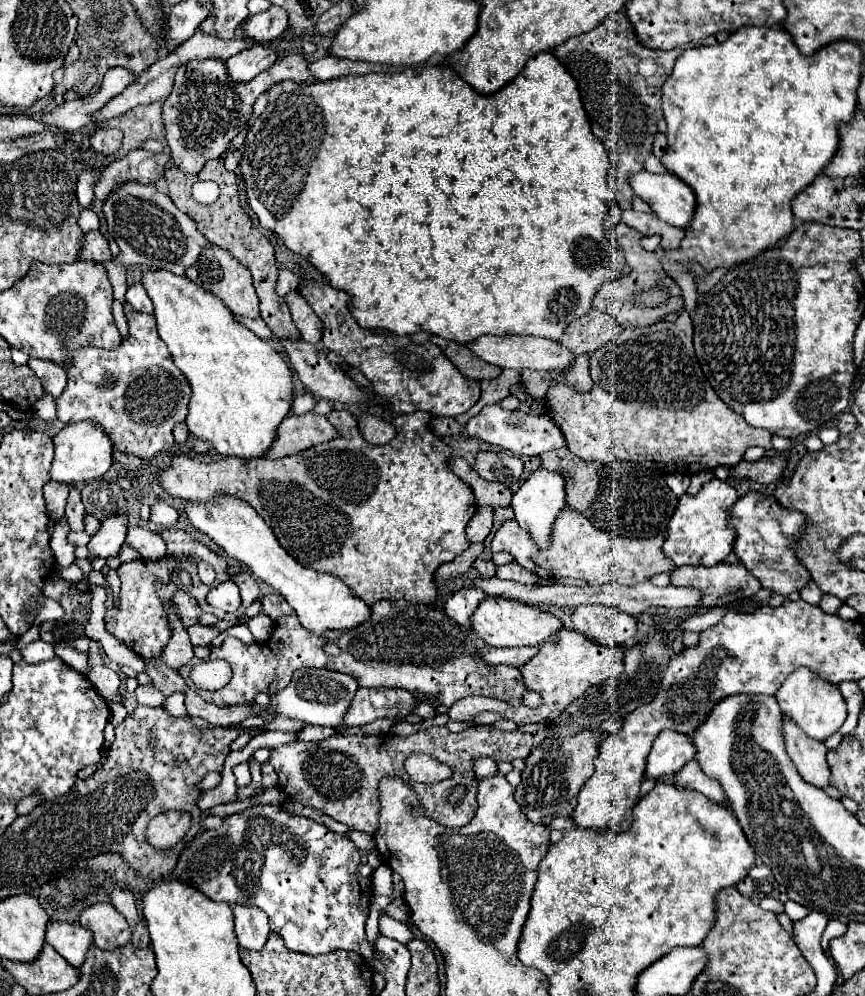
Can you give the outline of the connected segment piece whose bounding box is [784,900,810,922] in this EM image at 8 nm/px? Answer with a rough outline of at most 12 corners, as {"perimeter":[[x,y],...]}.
{"perimeter":[[788,900],[786,914],[790,920],[802,920],[808,908]]}

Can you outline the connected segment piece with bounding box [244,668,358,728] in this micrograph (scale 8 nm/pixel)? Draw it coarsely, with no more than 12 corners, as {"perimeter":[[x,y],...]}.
{"perimeter":[[300,668],[252,716],[344,724],[358,682],[324,668]]}

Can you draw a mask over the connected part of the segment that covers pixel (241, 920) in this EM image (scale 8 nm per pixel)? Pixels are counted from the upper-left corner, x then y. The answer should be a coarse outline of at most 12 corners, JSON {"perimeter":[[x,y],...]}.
{"perimeter":[[234,906],[240,946],[260,950],[270,934],[268,916]]}

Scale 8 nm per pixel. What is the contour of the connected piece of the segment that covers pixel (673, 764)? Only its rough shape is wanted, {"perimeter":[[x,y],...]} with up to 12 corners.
{"perimeter":[[660,732],[644,776],[658,780],[694,760],[696,750],[680,732]]}

